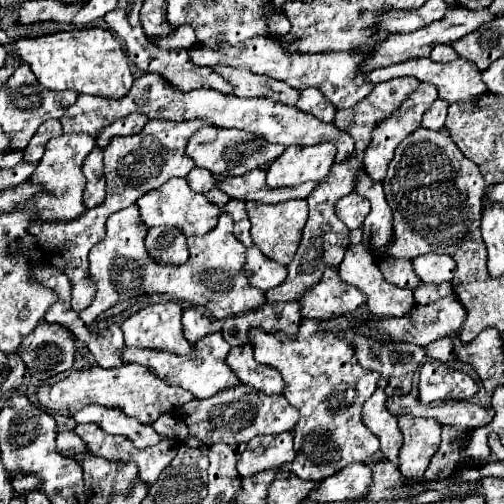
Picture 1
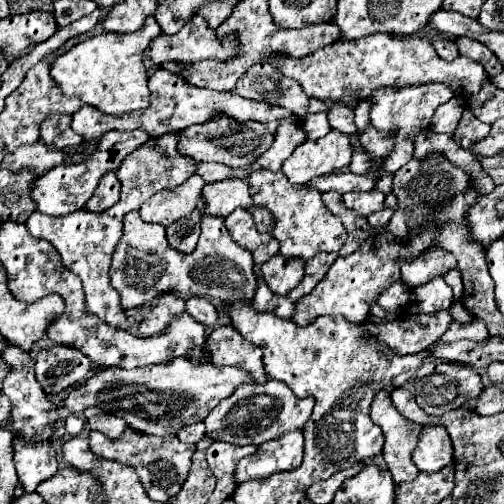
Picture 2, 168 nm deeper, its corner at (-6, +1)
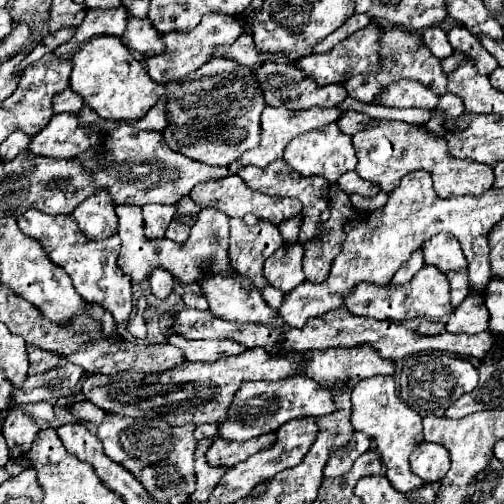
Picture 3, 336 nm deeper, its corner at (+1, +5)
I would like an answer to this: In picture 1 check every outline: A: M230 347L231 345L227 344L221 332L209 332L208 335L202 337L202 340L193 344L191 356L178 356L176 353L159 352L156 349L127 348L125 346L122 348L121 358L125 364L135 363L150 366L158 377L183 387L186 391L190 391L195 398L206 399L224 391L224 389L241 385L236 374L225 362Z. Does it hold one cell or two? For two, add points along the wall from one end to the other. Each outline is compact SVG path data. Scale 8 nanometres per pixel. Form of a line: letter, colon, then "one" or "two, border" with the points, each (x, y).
A: one

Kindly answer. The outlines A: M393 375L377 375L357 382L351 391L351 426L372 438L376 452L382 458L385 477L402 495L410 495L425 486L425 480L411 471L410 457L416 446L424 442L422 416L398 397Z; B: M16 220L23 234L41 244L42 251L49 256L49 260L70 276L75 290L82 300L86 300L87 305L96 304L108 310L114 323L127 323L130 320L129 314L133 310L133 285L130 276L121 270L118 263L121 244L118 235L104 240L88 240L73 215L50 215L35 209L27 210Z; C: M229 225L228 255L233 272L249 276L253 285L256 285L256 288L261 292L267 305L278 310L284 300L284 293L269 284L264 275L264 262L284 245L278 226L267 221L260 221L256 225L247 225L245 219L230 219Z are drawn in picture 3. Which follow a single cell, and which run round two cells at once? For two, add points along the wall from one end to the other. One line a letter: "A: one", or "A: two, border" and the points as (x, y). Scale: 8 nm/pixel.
A: one
B: one
C: one

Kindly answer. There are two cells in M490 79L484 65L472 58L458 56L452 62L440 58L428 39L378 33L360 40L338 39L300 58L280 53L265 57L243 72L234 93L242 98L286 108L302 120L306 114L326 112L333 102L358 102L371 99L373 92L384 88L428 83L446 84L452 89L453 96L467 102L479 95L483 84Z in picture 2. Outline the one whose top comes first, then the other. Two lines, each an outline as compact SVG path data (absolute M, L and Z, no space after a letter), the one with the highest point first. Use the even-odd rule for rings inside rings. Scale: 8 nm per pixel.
M388 33L371 34L360 40L339 40L317 48L306 56L296 58L276 53L265 57L263 63L271 64L281 75L293 78L304 93L319 100L335 103L358 102L371 99L372 93L384 88L409 87L428 83L446 84L453 96L469 101L479 95L483 84L490 82L484 65L465 56L448 62L438 56L428 39L398 37Z
M255 62L248 68L247 72L243 72L236 83L234 93L242 98L249 98L250 100L262 101L286 108L289 112L293 112L293 115L297 116L300 120L304 119L306 114L326 112L329 110L329 105L333 103L332 100L319 100L307 96L300 84L296 83L296 80L281 75L271 64L263 62Z

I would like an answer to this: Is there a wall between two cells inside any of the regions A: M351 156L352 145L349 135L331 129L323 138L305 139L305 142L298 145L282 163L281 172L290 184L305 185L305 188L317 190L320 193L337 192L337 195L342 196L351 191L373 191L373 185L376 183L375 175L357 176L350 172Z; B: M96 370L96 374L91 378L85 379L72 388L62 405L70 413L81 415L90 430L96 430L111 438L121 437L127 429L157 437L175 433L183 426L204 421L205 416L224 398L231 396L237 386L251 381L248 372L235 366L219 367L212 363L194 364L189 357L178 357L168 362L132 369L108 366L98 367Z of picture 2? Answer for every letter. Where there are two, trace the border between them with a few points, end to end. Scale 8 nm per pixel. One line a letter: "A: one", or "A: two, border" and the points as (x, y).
A: two, border (348, 167), (340, 167), (327, 174), (313, 177), (305, 185)
B: two, border (81, 415), (88, 406), (97, 406), (104, 411), (113, 412), (118, 415), (129, 428)

